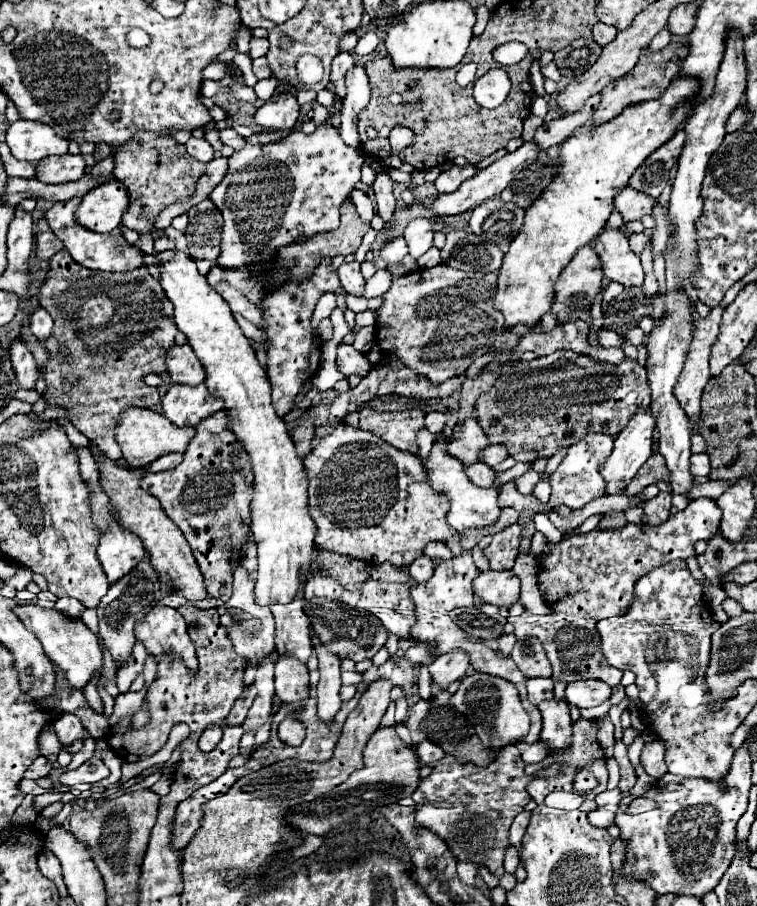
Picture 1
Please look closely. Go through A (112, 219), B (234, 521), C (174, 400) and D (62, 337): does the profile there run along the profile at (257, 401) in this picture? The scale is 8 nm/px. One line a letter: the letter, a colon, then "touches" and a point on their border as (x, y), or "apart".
A: apart
B: touches (249, 507)
C: touches (214, 395)
D: touches (171, 304)

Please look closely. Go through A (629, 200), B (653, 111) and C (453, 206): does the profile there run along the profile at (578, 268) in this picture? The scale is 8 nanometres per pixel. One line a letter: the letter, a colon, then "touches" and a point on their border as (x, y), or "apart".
A: apart
B: touches (563, 269)
C: apart

